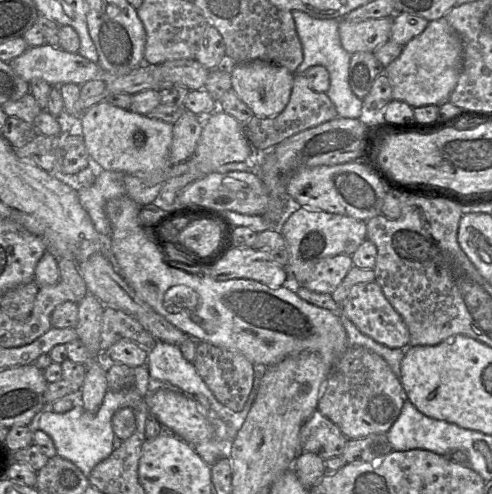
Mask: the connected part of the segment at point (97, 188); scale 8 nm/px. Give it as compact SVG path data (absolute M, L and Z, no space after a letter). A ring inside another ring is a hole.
M98 170L98 175L92 185L88 187L83 187L83 188L77 188L78 199L79 199L81 206L88 213L95 230L102 235L111 234L110 223L105 214L106 203L112 198L126 195L125 187L124 187L124 174L130 174L130 173L122 173L122 172L108 171L108 170Z

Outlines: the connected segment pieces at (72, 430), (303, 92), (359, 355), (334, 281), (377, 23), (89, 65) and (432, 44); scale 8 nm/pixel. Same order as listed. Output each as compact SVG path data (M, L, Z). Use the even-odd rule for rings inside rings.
M146 364L134 368L134 376L134 387L128 393L108 390L96 413L86 411L79 403L65 413L56 413L47 407L36 415L29 425L49 435L54 442L57 455L75 464L86 477L89 477L93 468L114 451L114 413L121 408L134 408L140 400L146 399L151 390L156 389Z
M295 74L290 100L280 114L270 118L260 118L253 115L246 123L242 124L254 151L265 153L287 138L337 117L336 108L327 93L316 92L307 77Z
M350 345L336 361L324 385L317 410L333 422L349 439L387 433L397 420L405 391L385 360L361 346Z
M336 255L325 257L315 264L310 277L302 286L313 292L331 295L352 266L351 256Z
M393 17L359 22L340 20L338 32L344 50L349 54L374 52L389 41Z
M47 43L28 47L23 54L8 64L26 82L42 79L52 87L67 83L82 85L104 72L98 63L79 53L70 53Z
M444 17L429 22L426 29L410 40L403 48L397 59L384 68L392 87L392 100L405 102L412 108L427 105L440 105L449 100L456 87L463 66L463 46L459 35L448 24Z

